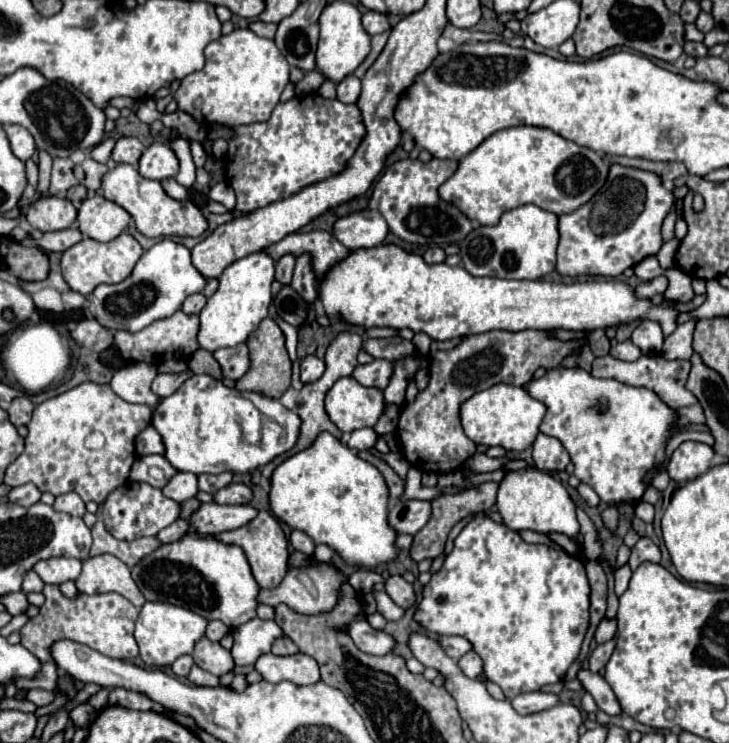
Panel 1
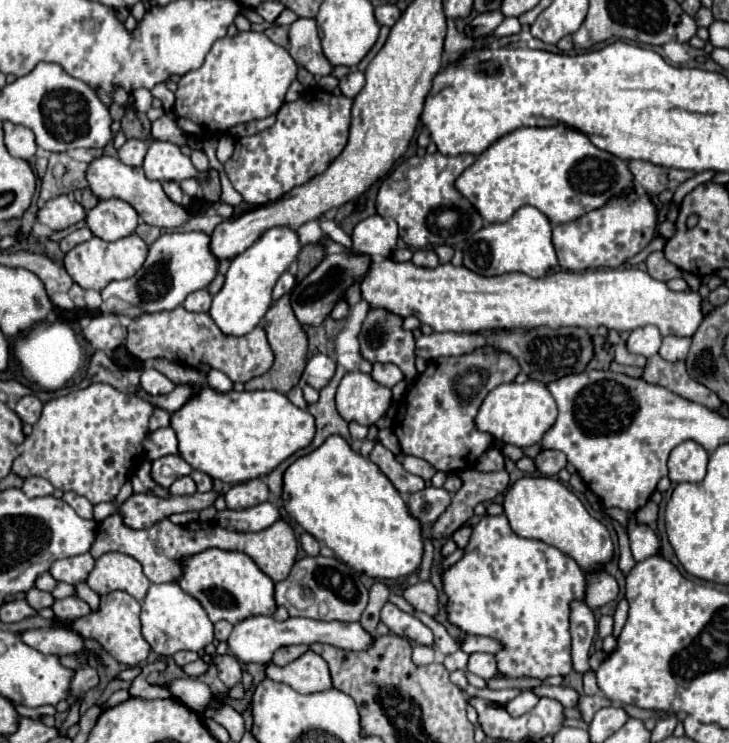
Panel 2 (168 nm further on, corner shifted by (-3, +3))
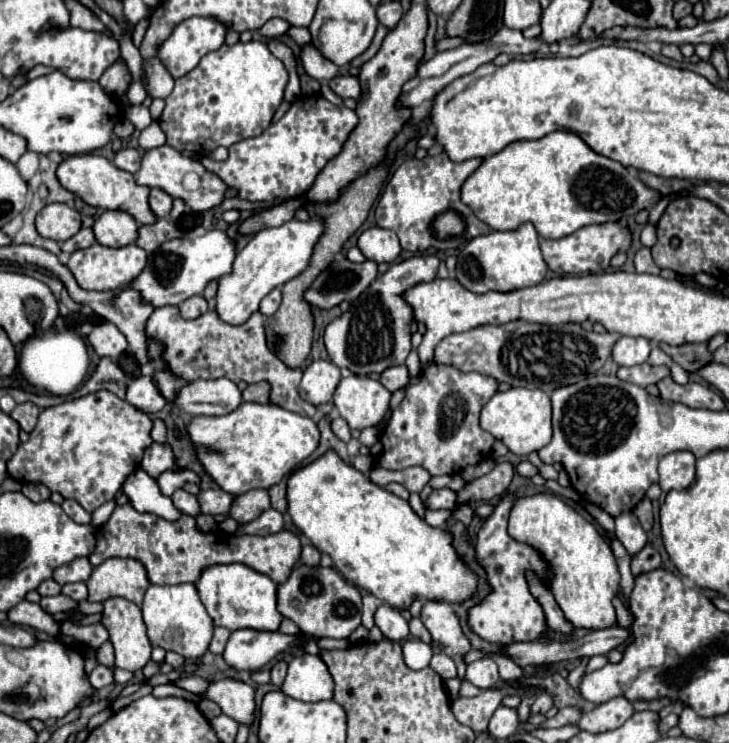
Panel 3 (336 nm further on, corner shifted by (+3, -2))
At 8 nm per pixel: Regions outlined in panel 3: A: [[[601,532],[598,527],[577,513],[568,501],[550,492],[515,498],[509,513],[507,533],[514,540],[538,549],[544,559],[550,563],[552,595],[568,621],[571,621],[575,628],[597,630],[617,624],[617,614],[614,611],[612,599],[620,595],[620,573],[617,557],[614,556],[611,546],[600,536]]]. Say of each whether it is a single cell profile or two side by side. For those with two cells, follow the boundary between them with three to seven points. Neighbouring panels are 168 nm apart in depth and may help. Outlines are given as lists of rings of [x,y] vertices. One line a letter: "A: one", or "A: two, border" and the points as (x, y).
A: one

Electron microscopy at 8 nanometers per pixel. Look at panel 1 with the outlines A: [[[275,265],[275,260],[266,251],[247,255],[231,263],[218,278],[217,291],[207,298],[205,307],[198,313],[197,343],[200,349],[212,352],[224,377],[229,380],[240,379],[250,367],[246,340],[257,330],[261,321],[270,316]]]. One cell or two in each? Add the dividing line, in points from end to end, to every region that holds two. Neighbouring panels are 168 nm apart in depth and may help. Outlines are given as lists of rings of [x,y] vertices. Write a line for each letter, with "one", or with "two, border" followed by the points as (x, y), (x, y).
A: two, border (245, 342), (235, 346), (222, 347), (212, 352)

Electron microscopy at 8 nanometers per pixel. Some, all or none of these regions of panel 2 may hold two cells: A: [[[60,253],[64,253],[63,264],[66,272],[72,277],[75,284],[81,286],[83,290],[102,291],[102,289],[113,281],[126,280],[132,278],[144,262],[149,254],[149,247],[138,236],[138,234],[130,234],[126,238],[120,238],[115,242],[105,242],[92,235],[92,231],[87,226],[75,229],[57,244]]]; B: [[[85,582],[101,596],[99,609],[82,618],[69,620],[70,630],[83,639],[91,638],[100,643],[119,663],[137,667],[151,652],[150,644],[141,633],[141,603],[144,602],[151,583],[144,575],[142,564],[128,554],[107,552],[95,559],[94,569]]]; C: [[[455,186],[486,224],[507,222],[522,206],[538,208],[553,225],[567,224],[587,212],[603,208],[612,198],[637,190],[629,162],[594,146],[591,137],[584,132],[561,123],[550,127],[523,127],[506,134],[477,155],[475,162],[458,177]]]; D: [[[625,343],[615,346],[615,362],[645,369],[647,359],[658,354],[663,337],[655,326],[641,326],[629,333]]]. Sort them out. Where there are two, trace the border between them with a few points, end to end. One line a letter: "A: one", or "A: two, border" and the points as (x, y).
A: two, border (92, 237), (78, 243), (64, 253)
B: two, border (101, 597), (110, 591), (119, 589), (126, 591), (140, 603)
C: one
D: two, border (625, 343), (625, 346), (632, 353), (637, 353), (647, 358)

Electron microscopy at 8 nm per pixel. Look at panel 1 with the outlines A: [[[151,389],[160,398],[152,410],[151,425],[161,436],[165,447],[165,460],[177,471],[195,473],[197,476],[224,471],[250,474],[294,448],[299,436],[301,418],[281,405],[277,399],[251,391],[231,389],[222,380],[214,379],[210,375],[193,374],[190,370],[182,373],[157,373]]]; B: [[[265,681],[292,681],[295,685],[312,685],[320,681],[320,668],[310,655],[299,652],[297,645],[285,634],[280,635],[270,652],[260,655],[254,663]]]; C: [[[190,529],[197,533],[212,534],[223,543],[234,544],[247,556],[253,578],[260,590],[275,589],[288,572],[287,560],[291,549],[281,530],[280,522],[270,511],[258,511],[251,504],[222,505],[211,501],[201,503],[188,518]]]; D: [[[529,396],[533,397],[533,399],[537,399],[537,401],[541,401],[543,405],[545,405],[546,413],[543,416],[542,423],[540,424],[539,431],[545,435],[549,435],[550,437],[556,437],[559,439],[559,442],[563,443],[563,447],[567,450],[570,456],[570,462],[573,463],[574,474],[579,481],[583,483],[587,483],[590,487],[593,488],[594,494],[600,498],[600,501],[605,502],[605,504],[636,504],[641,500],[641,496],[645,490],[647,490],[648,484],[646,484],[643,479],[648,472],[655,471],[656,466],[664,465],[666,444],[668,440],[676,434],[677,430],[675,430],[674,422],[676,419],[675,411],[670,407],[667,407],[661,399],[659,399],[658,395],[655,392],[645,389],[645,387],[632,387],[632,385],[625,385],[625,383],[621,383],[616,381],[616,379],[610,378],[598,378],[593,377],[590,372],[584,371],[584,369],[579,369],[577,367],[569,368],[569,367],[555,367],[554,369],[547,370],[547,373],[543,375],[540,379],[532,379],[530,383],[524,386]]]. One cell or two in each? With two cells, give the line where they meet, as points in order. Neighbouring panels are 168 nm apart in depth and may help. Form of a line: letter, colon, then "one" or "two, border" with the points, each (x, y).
A: two, border (194, 374), (172, 394), (160, 398)
B: two, border (270, 652), (279, 655), (295, 654), (298, 652)
C: two, border (258, 511), (244, 525), (223, 530), (216, 535)
D: one

